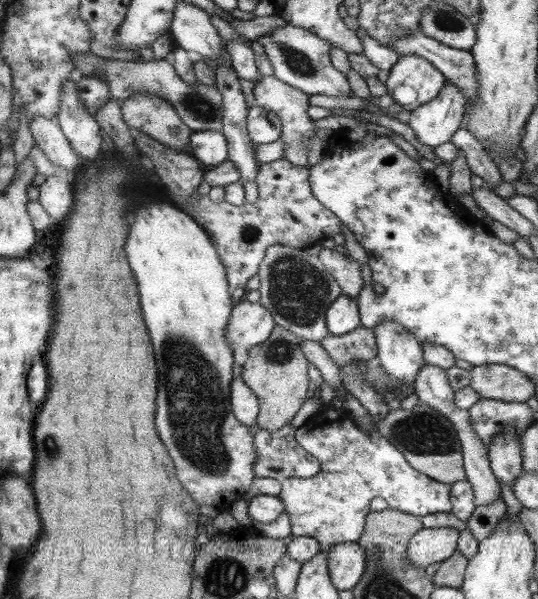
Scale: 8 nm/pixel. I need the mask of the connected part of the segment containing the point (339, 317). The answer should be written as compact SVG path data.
M339 295L328 305L325 313L327 331L331 335L345 335L360 326L358 305L354 298Z

